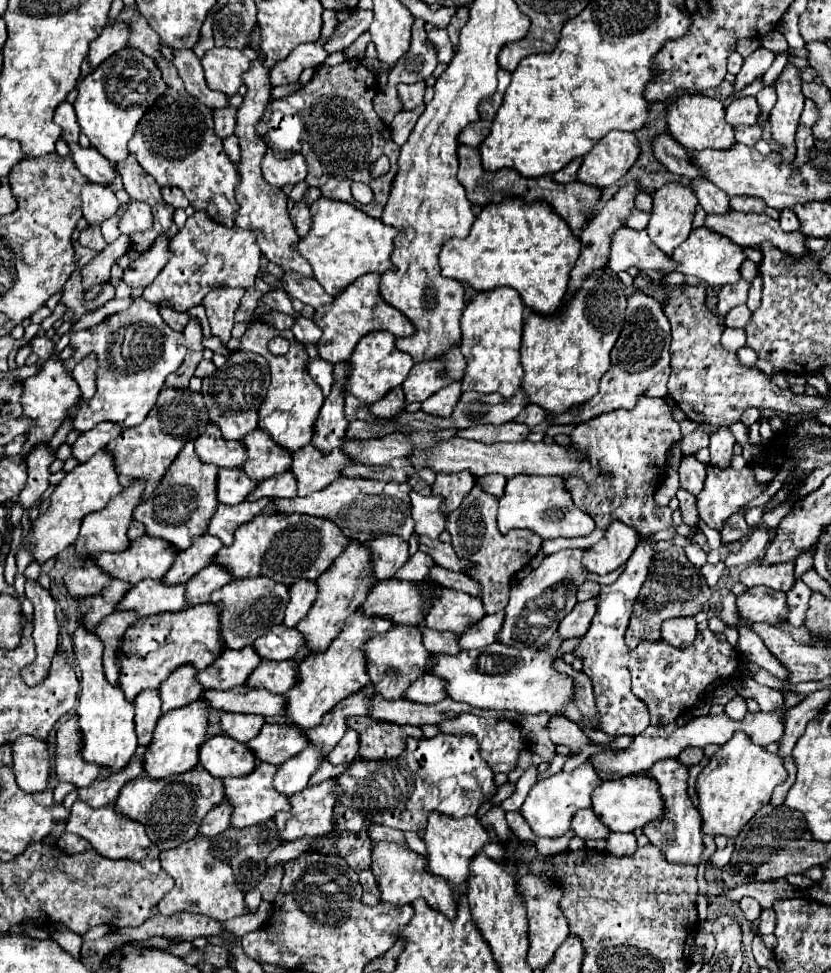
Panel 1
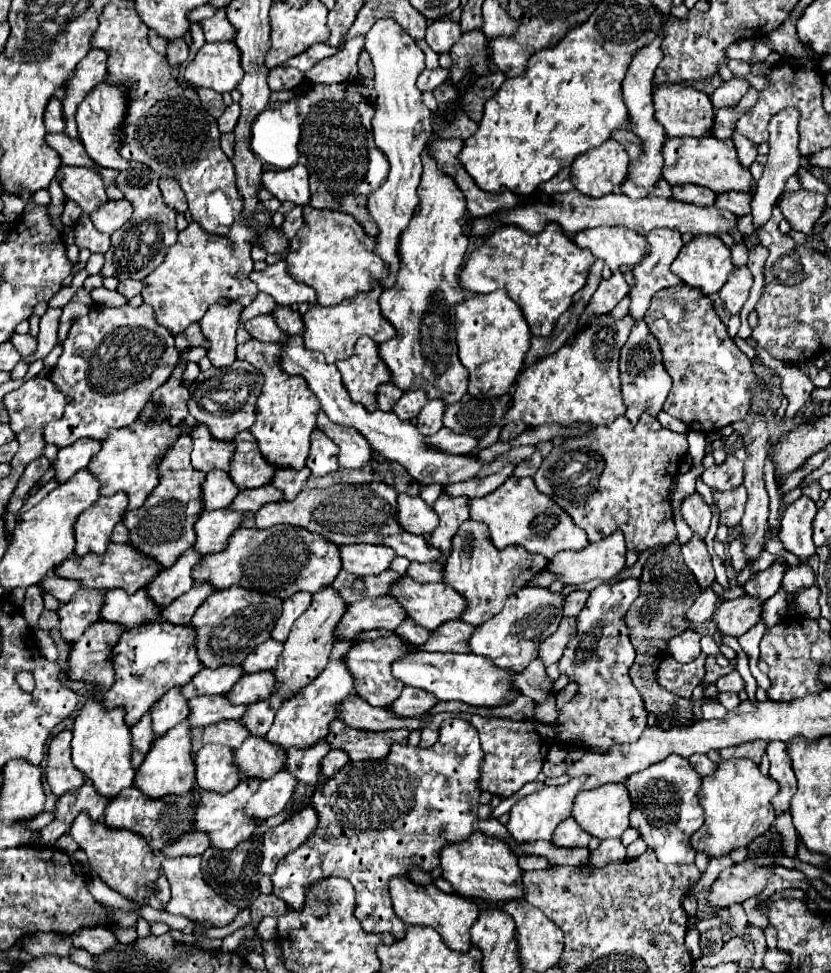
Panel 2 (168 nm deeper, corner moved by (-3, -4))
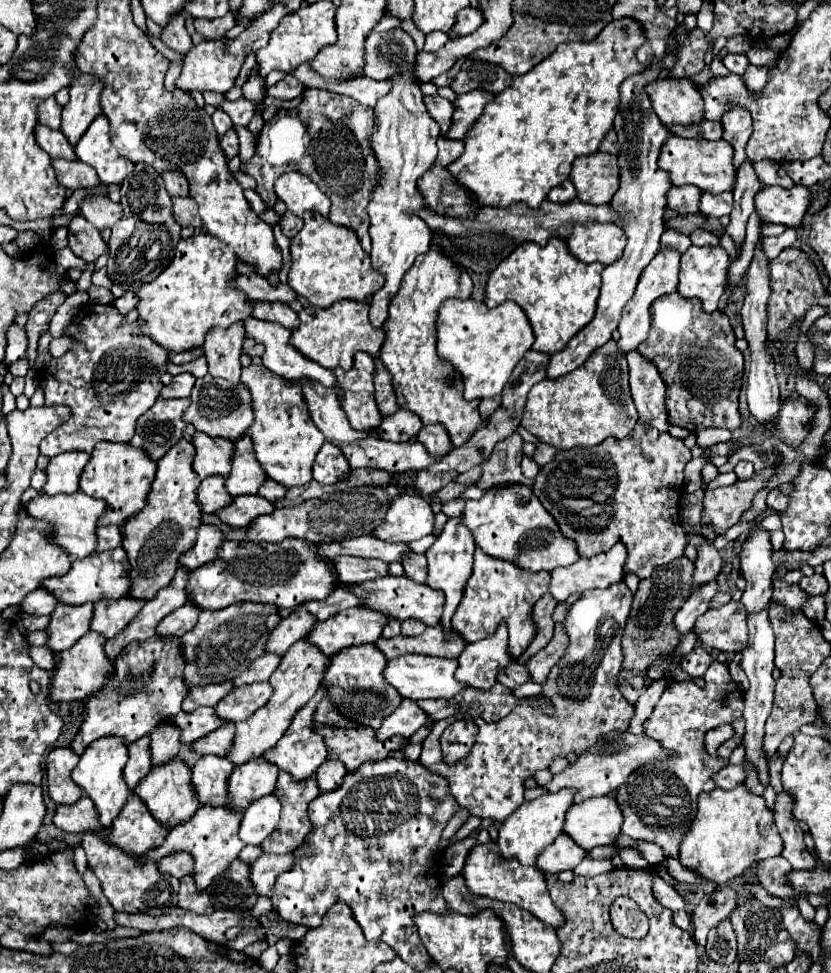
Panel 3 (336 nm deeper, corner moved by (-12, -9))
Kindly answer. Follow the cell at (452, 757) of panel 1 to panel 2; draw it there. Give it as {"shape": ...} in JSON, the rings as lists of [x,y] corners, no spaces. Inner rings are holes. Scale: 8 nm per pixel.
{"shape":[[[452,718],[442,722],[438,742],[428,750],[392,744],[390,754],[382,760],[348,762],[332,778],[316,786],[312,794],[312,808],[318,814],[318,826],[298,850],[280,860],[280,866],[270,878],[274,896],[284,900],[292,910],[300,912],[306,906],[306,892],[312,884],[328,876],[346,878],[356,890],[354,916],[360,920],[362,928],[374,934],[390,932],[396,940],[402,940],[406,924],[392,910],[388,882],[394,876],[408,876],[414,866],[424,872],[432,872],[440,866],[440,852],[446,844],[450,844],[446,842],[448,838],[460,842],[478,828],[478,778],[482,758],[484,752],[480,750],[476,728],[464,718]]]}

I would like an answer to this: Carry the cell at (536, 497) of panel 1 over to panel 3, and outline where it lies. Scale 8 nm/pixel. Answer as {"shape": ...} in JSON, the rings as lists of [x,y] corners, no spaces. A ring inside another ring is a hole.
{"shape":[[[503,485],[489,489],[479,501],[467,501],[463,523],[471,529],[475,543],[491,557],[517,563],[529,571],[553,571],[561,565],[571,565],[579,559],[577,543],[565,539],[553,515],[541,507],[529,485]]]}

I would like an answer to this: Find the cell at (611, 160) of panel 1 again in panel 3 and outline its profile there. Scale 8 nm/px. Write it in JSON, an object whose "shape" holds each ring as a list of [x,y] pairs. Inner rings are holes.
{"shape":[[[593,153],[573,161],[569,179],[577,189],[577,197],[585,203],[609,203],[619,187],[619,163],[615,155]]]}

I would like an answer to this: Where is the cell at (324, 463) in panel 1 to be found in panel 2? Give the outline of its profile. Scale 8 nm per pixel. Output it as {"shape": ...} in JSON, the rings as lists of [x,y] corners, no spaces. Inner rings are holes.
{"shape":[[[308,468],[296,472],[296,470],[276,470],[274,476],[272,476],[272,486],[278,488],[286,500],[292,500],[300,490],[302,490],[302,484],[306,482],[308,478]]]}

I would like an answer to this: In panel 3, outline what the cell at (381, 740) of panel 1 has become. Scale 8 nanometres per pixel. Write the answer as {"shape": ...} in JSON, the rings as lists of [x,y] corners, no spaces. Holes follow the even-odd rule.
{"shape":[[[315,723],[315,731],[323,735],[327,745],[327,757],[339,759],[345,763],[347,771],[355,771],[365,761],[383,761],[391,751],[403,749],[409,745],[409,739],[393,737],[387,741],[377,741],[375,731],[371,727],[329,727]]]}

